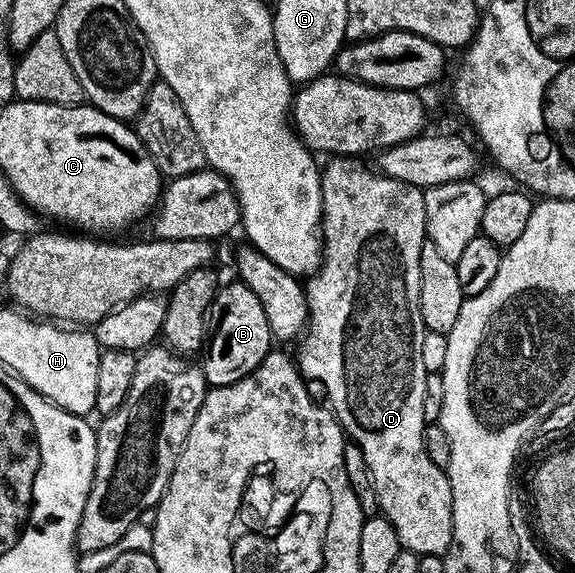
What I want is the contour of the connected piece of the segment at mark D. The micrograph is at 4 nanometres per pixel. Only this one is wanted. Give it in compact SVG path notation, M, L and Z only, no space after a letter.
M334 155L321 170L322 174L322 223L320 236L322 248L320 250L320 264L316 272L305 282L306 306L310 312L304 336L297 342L296 360L298 370L307 382L319 381L326 392L325 400L335 417L342 424L342 432L353 444L364 451L364 459L368 463L368 471L372 475L372 483L376 487L378 507L381 516L396 527L396 535L400 539L402 548L411 549L419 555L442 555L449 549L454 534L452 523L452 487L447 470L432 463L425 450L425 429L427 421L424 419L424 383L426 382L426 368L420 360L420 343L424 343L427 327L420 315L420 251L428 244L426 240L426 216L424 215L424 192L415 185L400 183L400 179L385 177L373 168L365 169L357 165L355 158L350 155Z

